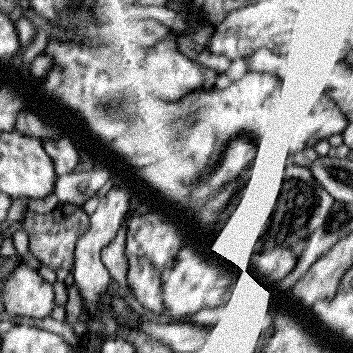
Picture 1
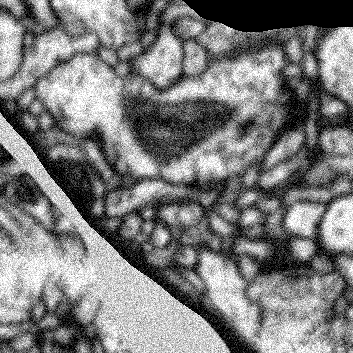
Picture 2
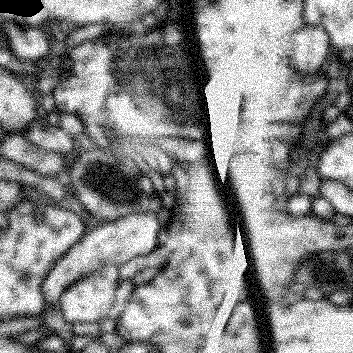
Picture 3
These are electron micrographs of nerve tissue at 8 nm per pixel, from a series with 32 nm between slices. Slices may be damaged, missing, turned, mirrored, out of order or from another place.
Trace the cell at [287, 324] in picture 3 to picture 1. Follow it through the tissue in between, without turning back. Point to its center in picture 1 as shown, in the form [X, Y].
[25, 294]

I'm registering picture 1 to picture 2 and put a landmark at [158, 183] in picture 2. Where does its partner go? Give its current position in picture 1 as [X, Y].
[150, 166]

